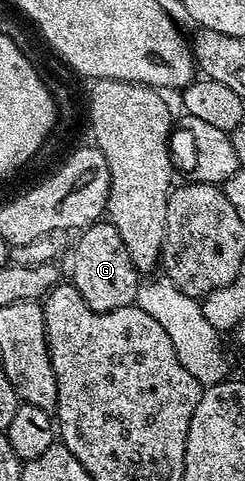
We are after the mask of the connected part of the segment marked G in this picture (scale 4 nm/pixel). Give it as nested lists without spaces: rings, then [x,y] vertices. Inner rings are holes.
[[[99,220],[85,227],[77,235],[72,246],[73,250],[72,285],[76,288],[76,292],[80,292],[80,296],[84,296],[84,304],[88,304],[88,308],[96,312],[112,312],[116,308],[137,303],[140,285],[138,269],[136,264],[132,264],[132,256],[128,256],[128,248],[124,245],[120,232],[116,232],[116,228],[109,220]]]

